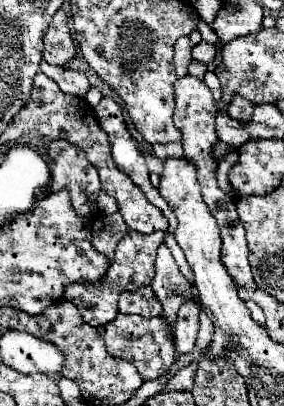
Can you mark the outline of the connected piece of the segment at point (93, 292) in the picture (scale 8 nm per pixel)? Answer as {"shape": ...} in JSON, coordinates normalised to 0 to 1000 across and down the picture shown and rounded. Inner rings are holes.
{"shape":[[[458,564],[415,599],[401,635],[394,635],[394,655],[359,680],[359,695],[338,695],[331,704],[303,704],[289,695],[268,695],[261,704],[232,704],[218,734],[254,744],[275,759],[289,788],[331,808],[394,793],[415,773],[415,729],[430,719],[486,714],[493,704],[528,704],[528,695],[542,685],[549,616],[570,596],[577,596],[577,571],[563,571],[563,567],[521,579]]]}

